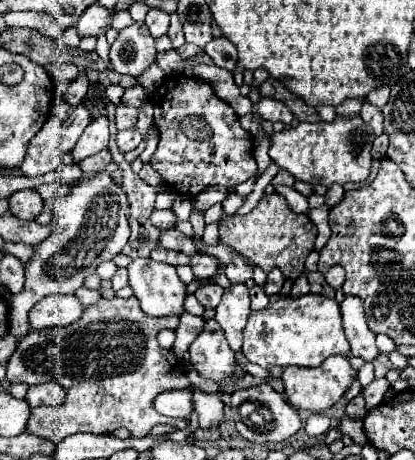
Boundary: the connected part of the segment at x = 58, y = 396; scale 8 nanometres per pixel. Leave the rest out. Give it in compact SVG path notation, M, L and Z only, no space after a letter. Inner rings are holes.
M47 382L29 386L25 402L29 402L31 408L35 406L61 405L65 400L65 391L58 382Z

